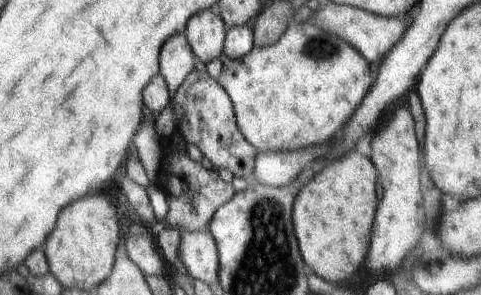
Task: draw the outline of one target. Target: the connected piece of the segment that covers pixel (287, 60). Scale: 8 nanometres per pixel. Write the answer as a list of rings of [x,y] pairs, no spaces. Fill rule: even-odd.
[[[311,21],[294,24],[277,44],[270,47],[257,46],[245,58],[231,59],[227,55],[224,55],[221,59],[224,62],[224,71],[219,78],[219,82],[232,95],[241,130],[244,131],[244,135],[249,139],[249,142],[252,142],[260,151],[300,151],[301,149],[308,149],[309,147],[316,147],[317,145],[325,145],[326,143],[333,142],[341,132],[341,126],[349,118],[352,118],[351,114],[356,112],[355,108],[363,104],[363,100],[368,95],[371,84],[373,84],[371,66],[367,64],[368,59],[360,51],[351,46],[351,44],[345,42],[345,39],[314,25]]]

